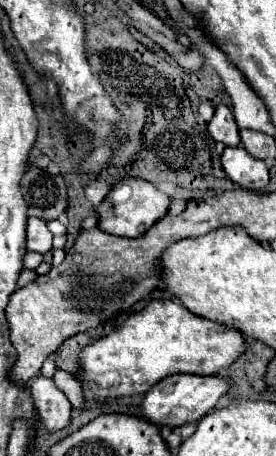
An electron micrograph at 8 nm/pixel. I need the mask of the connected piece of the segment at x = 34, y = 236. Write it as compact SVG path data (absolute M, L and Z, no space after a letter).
M40 217L28 219L28 249L46 253L52 249L52 233L46 227L46 221Z

